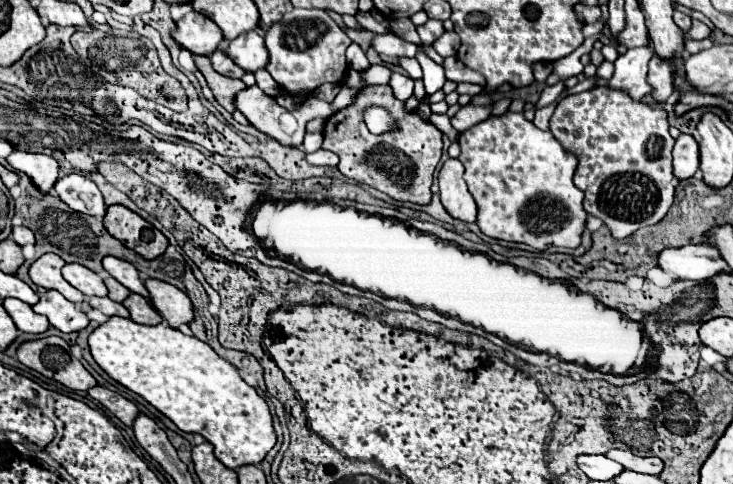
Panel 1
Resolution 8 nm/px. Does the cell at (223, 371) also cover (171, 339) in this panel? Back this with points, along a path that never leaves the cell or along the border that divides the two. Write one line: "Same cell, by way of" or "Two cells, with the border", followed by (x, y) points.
Same cell, by way of (203, 379)

